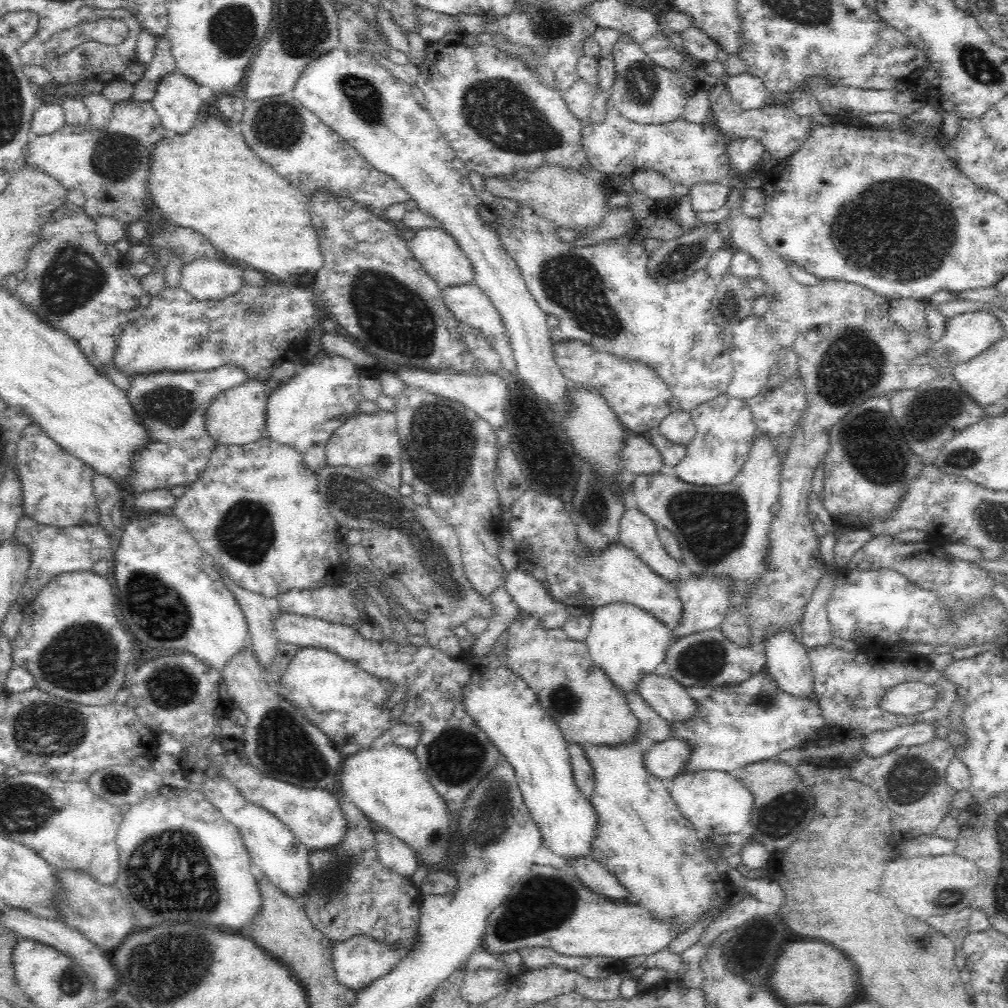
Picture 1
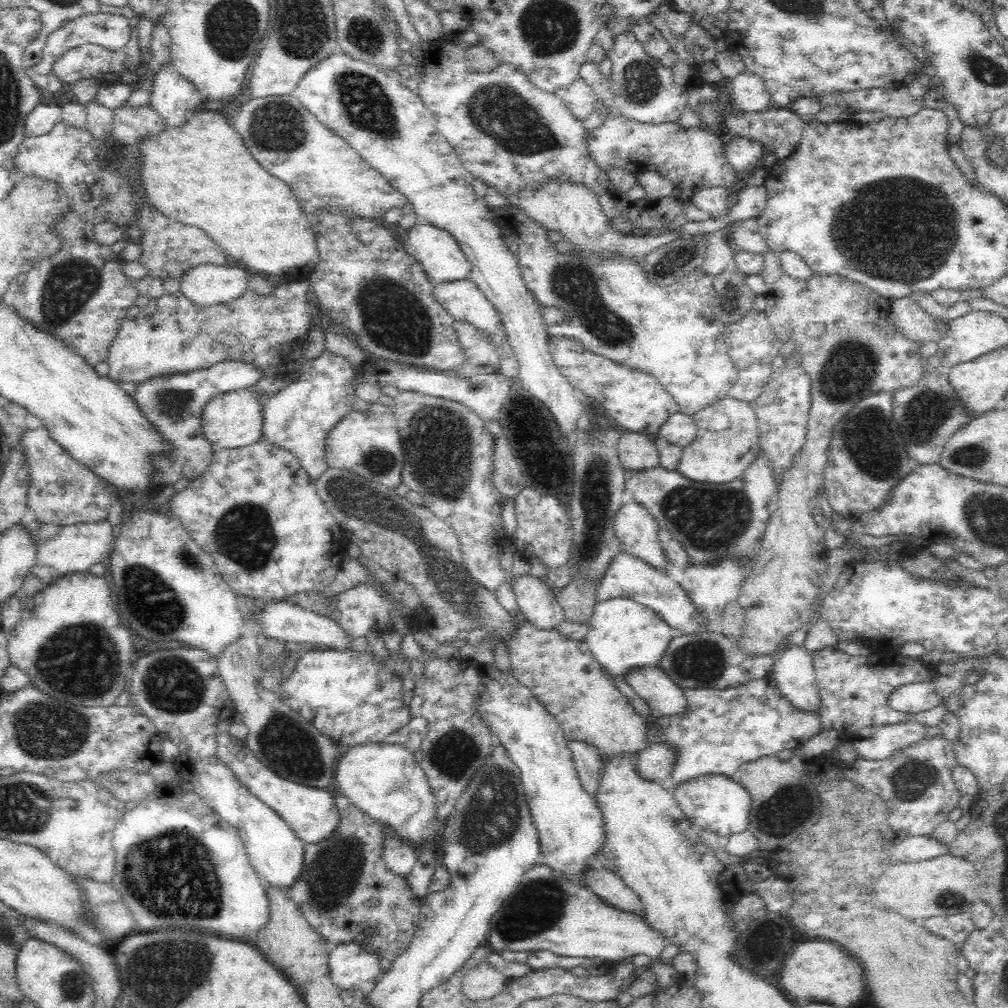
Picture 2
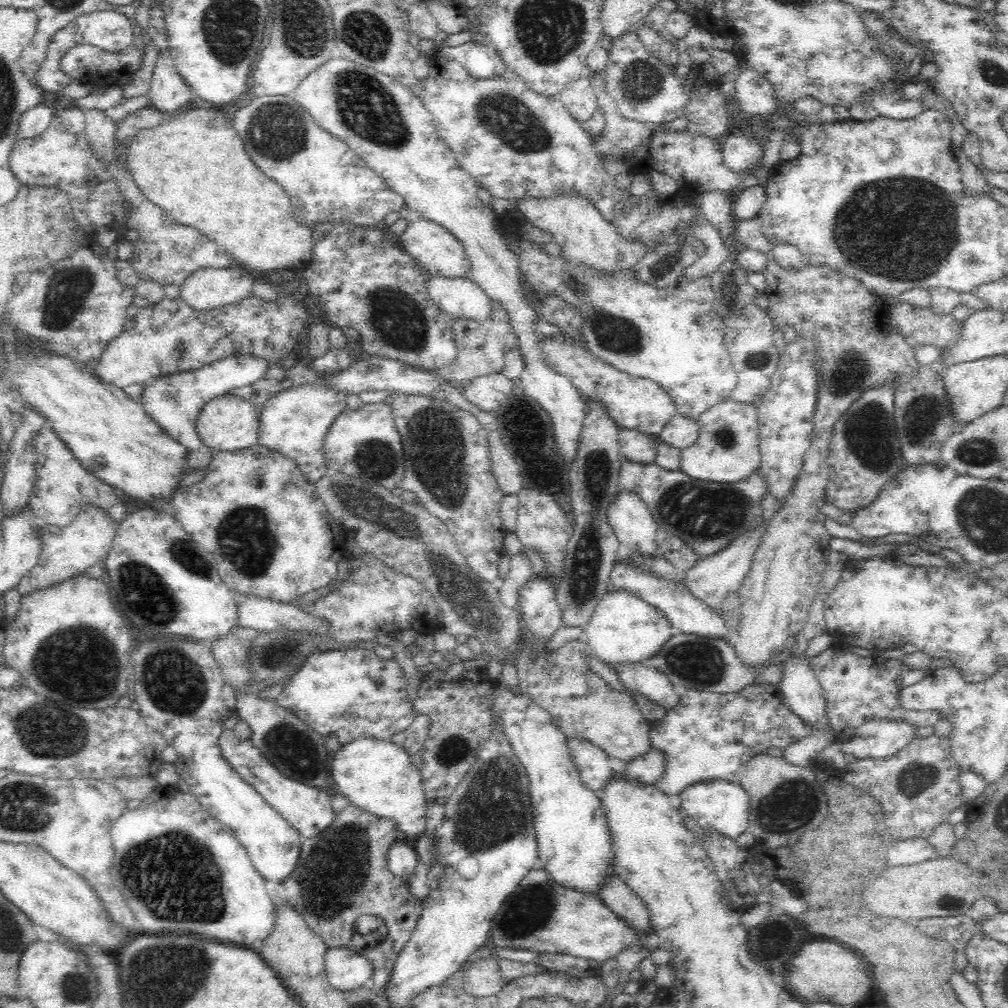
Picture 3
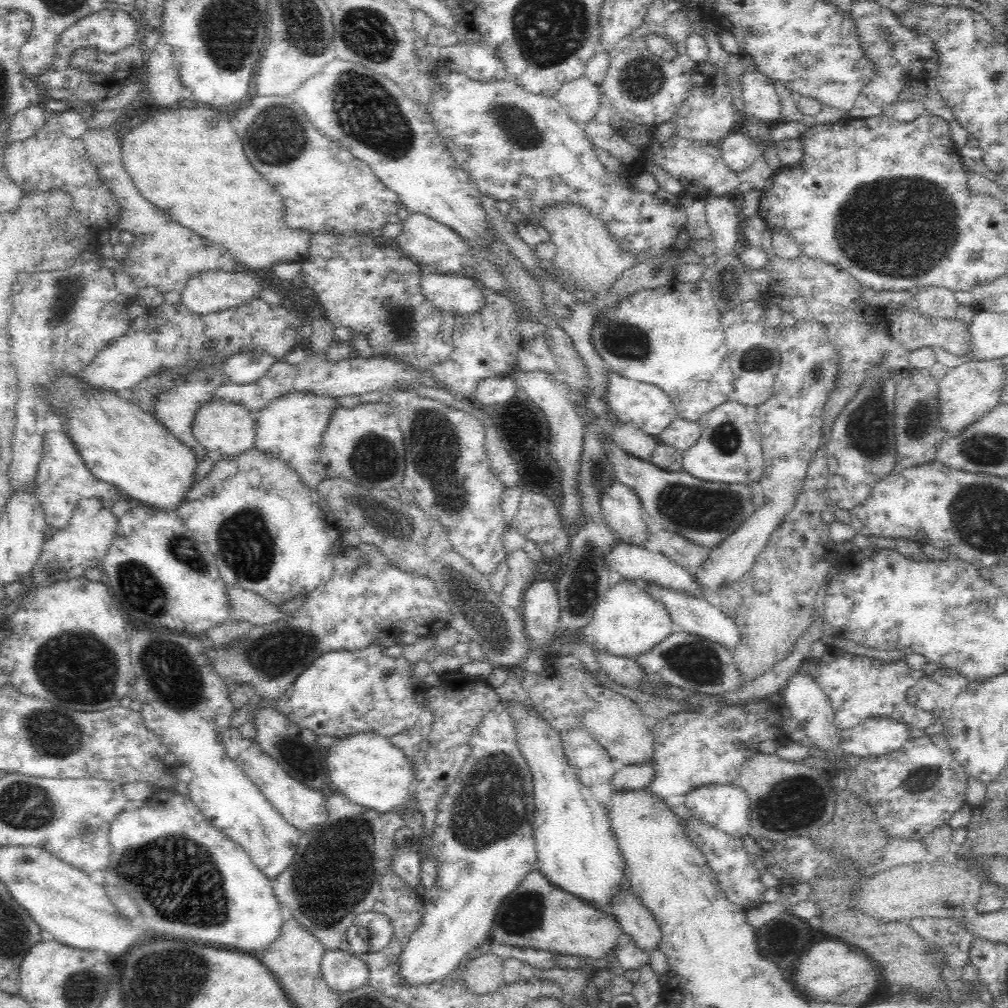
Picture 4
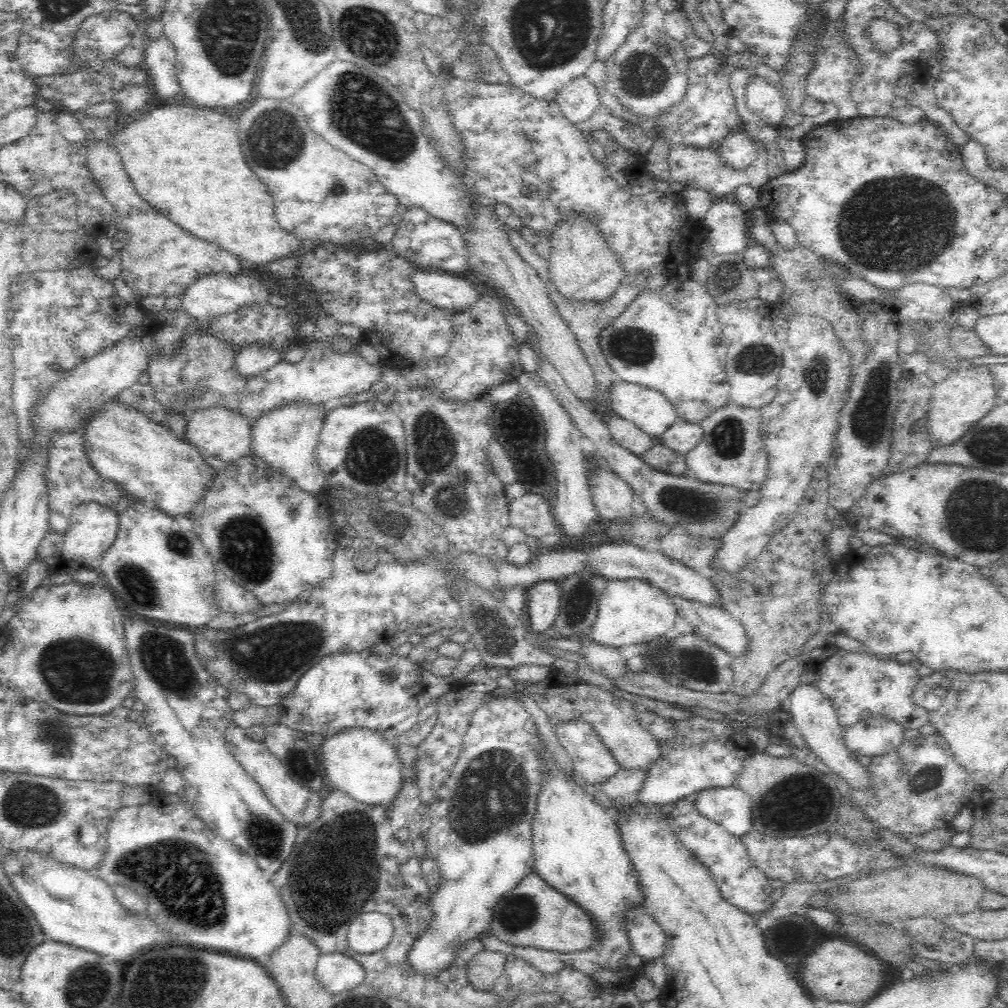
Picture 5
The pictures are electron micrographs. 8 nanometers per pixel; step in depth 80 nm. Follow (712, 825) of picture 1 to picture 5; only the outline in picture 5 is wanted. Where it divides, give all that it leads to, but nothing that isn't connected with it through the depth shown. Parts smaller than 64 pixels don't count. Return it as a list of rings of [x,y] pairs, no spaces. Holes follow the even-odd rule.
[[[738,786],[703,790],[697,795],[695,807],[732,836],[742,837],[752,830],[752,801],[750,795]]]

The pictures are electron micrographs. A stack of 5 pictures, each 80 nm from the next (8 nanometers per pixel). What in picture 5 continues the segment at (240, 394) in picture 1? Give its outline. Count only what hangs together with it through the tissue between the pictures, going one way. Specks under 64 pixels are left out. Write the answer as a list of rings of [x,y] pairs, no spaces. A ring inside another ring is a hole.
[[[210,408],[189,414],[184,440],[200,450],[202,457],[214,457],[227,463],[250,456],[252,424],[237,412],[226,408]]]

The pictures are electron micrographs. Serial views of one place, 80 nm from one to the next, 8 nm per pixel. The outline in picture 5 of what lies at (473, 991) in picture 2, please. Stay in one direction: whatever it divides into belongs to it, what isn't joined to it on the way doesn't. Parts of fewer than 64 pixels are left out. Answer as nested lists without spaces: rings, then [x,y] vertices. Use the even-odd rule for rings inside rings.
[[[482,950],[467,964],[467,977],[476,990],[490,991],[504,972],[508,951]]]

